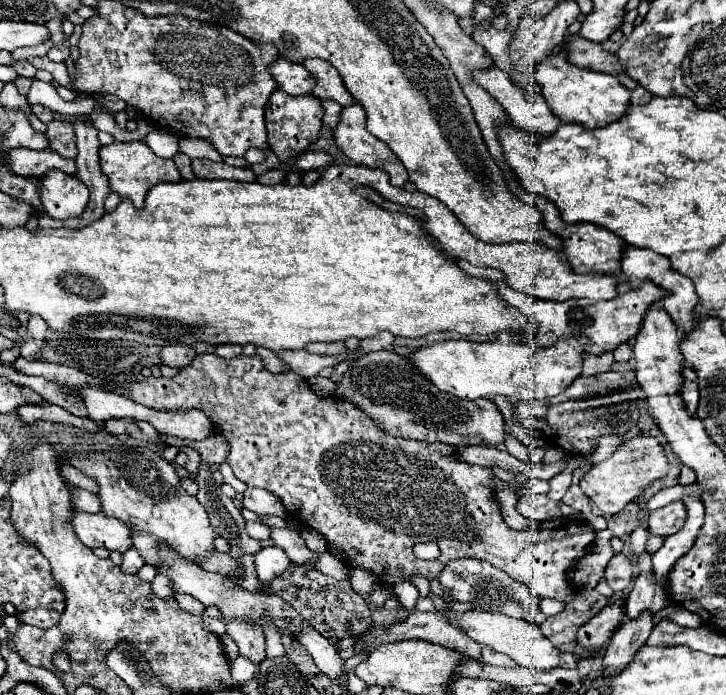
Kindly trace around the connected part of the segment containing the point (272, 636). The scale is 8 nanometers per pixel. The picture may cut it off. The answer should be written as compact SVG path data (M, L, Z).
M265 626L265 638L267 638L267 658L279 658L285 654L281 634L273 626Z

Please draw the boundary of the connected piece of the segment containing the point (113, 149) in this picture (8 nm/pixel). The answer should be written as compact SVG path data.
M113 142L109 146L101 146L99 150L101 158L101 170L109 178L111 192L119 194L121 198L127 198L135 204L135 208L143 208L145 196L149 188L153 188L159 182L181 182L181 176L177 178L177 168L173 160L163 160L153 154L153 150L145 142Z

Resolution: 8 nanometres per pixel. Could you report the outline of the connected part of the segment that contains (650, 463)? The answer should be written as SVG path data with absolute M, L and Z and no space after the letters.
M637 434L635 438L619 446L609 460L593 466L591 472L587 472L585 478L581 480L581 488L591 498L591 502L605 516L609 516L609 514L619 514L629 502L643 498L645 490L653 482L665 478L667 474L669 474L669 460L661 440L651 434Z

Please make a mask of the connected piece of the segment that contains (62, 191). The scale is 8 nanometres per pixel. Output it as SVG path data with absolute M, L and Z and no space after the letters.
M51 170L41 178L43 210L57 220L81 216L89 202L89 192L83 182L61 170Z

